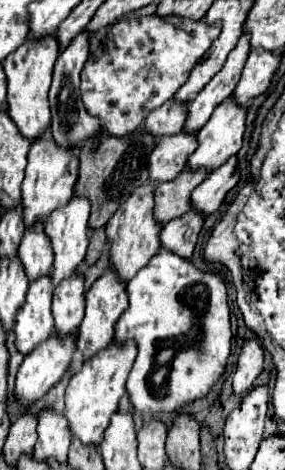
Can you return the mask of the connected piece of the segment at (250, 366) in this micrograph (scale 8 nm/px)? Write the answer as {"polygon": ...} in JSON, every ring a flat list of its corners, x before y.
{"polygon":[[245,339,241,353,239,353,237,369,233,375,235,393,245,395,253,387,261,371,263,371,263,347,255,339]]}

